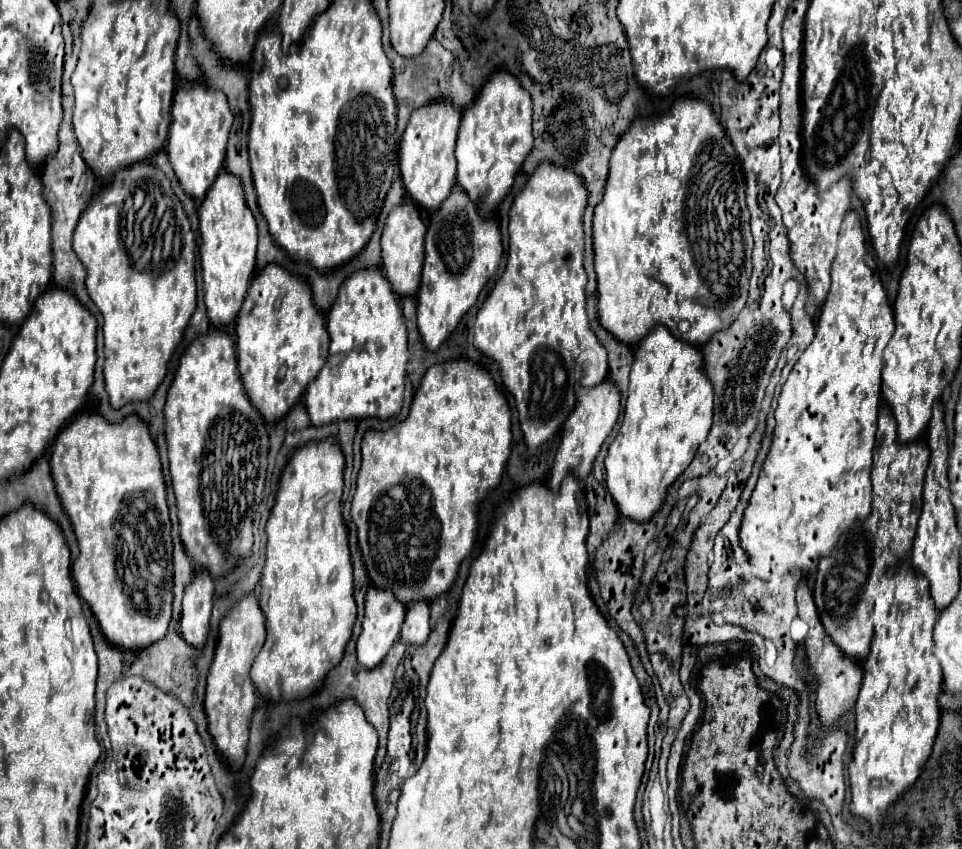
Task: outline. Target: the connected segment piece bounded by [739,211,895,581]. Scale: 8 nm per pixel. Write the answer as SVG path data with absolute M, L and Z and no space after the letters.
M849 211L843 219L841 231L839 231L839 243L837 243L837 255L833 261L833 271L831 271L831 289L829 295L825 299L825 305L821 307L821 315L817 321L817 333L813 343L805 349L805 353L799 357L799 361L795 363L789 379L783 385L781 397L777 401L777 411L775 411L775 431L773 431L773 447L767 455L767 461L763 465L763 471L759 475L759 481L755 485L755 491L751 495L751 501L745 509L743 515L743 523L741 523L741 531L739 531L739 539L743 549L749 555L751 565L755 567L755 571L759 573L761 579L765 581L775 581L781 579L783 575L791 573L791 571L815 571L815 565L819 561L819 557L831 553L835 541L839 539L839 535L843 531L847 531L855 519L865 519L871 513L871 459L873 459L873 447L875 447L875 431L877 431L877 407L881 401L881 369L883 369L883 349L887 347L887 341L891 339L895 325L893 325L893 313L891 313L891 305L887 301L887 293L883 289L879 271L877 271L877 263L873 259L873 255L867 249L865 243L865 233L861 227L861 219L855 211Z

